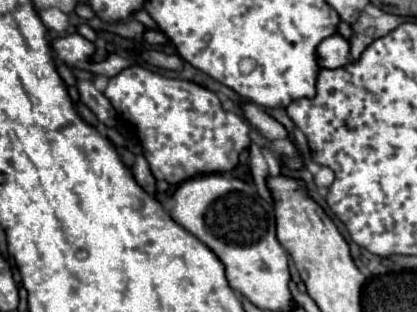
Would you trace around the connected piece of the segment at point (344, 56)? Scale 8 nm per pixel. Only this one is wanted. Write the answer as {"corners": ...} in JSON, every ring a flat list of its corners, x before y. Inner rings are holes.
{"corners":[[339,33,323,39,317,47,317,63,323,69,337,69,349,61,349,45,347,39,339,37]]}

